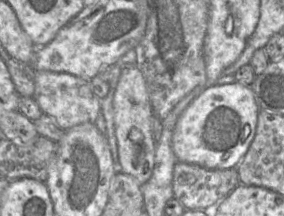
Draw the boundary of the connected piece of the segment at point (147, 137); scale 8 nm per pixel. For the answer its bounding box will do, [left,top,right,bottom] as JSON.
[113,65,156,185]

